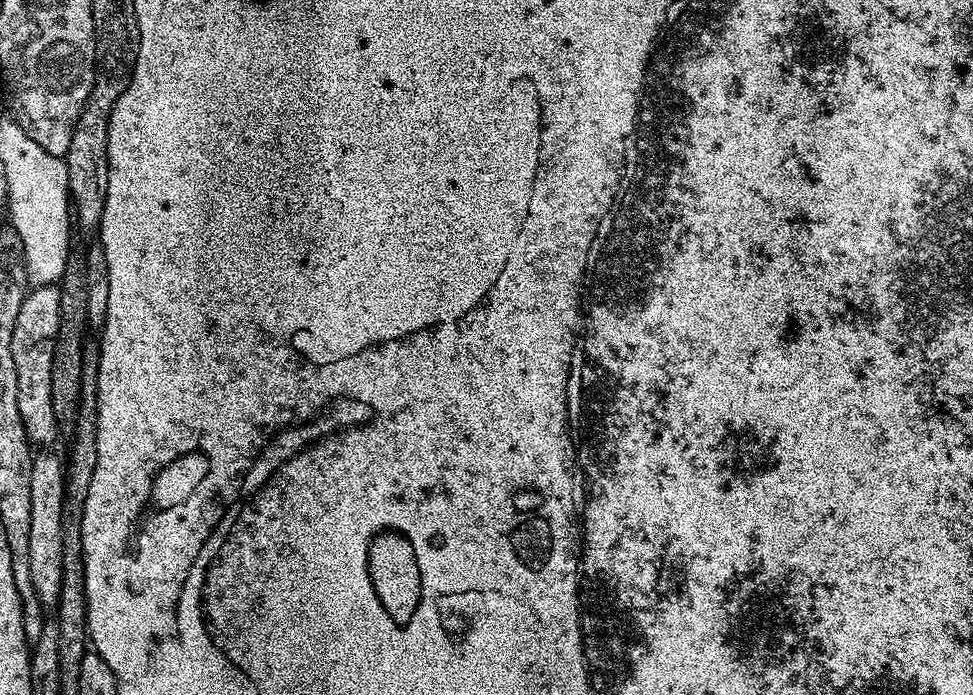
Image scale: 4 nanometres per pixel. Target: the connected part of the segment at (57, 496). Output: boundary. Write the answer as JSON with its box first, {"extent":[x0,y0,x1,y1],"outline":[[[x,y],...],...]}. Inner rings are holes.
{"extent":[28,450,64,606],"outline":[[[44,450],[33,455],[30,468],[30,550],[28,565],[30,566],[30,582],[34,586],[34,594],[45,606],[54,606],[60,601],[62,590],[62,498],[64,497],[64,462],[52,450]]]}

